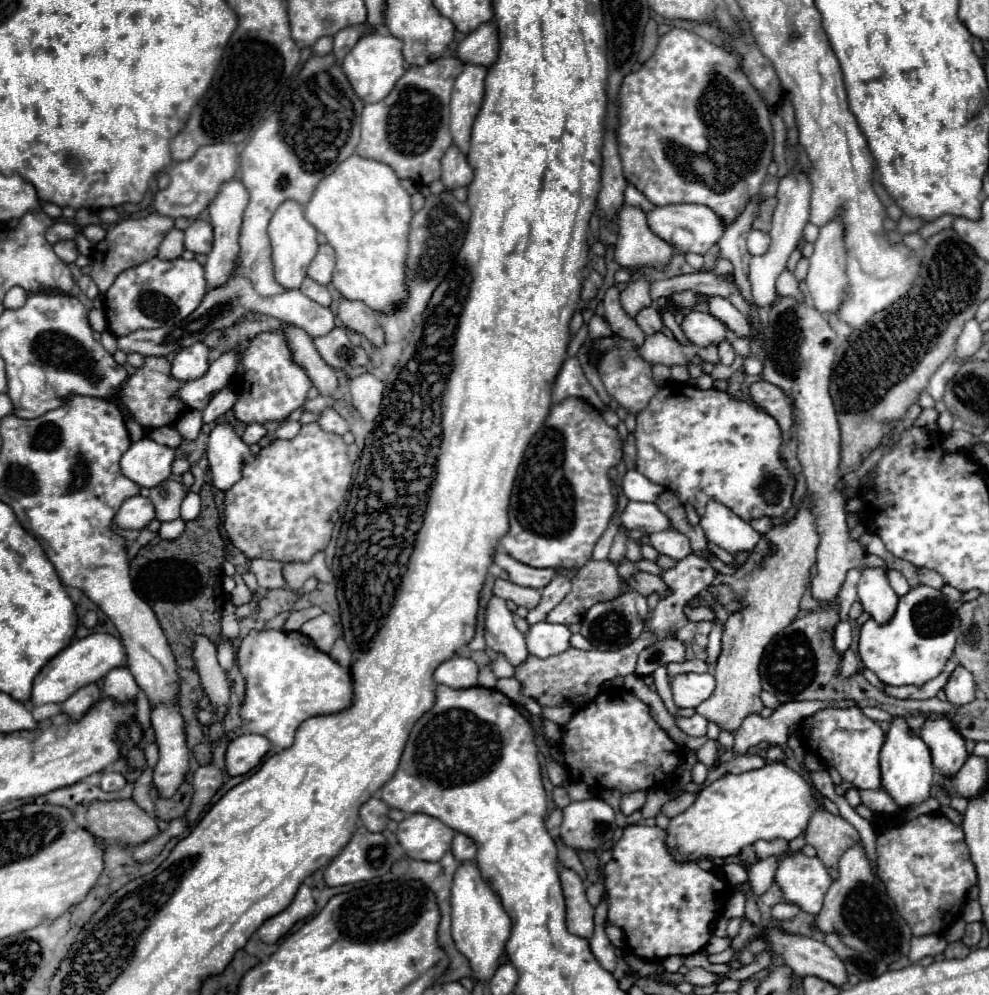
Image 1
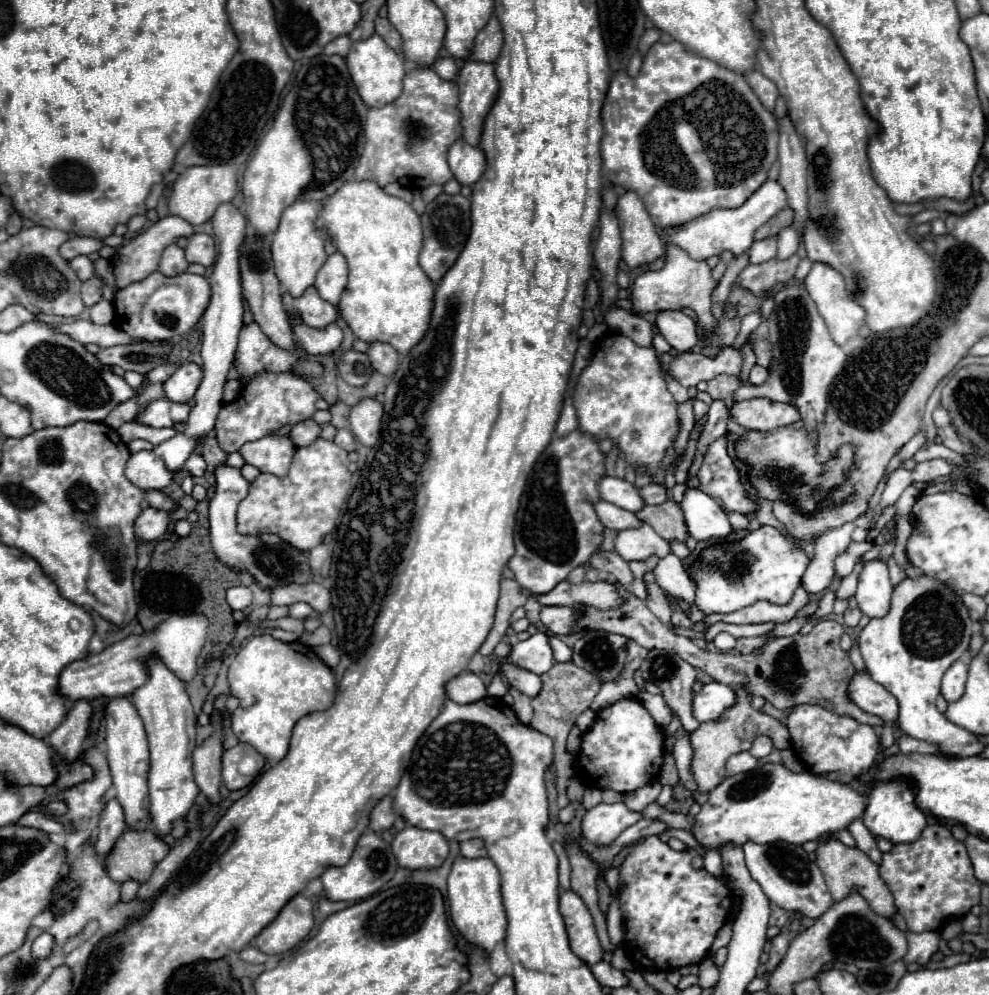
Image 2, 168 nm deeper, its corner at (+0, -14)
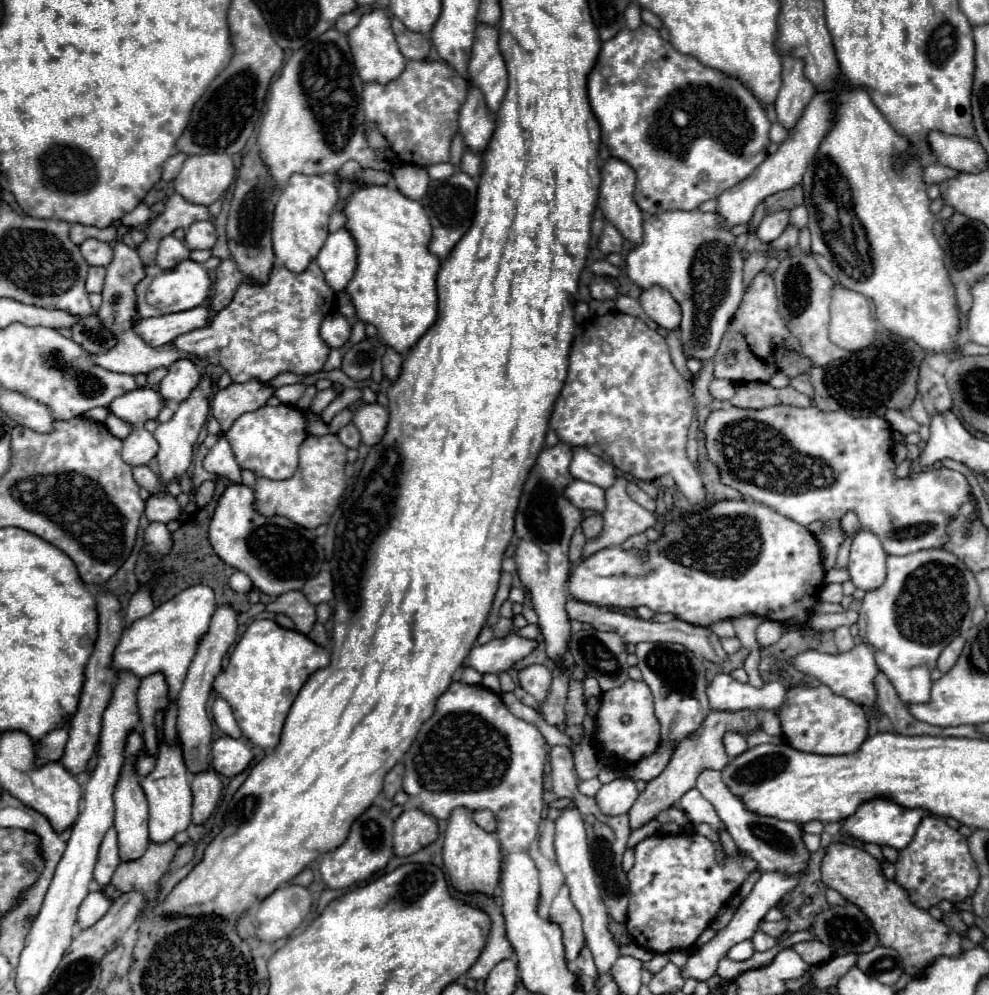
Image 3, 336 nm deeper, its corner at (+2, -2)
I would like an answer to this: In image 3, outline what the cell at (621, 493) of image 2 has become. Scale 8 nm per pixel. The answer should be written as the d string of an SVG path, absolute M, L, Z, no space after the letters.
M582 446L572 448L572 462L570 462L570 474L576 480L584 480L590 484L596 484L600 488L608 488L612 486L612 482L616 480L614 476L614 466L604 462L600 456L594 456L592 452L588 452Z

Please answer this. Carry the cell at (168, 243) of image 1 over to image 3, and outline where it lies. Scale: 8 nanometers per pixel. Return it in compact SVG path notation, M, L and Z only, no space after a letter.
M174 236L162 238L160 248L158 248L158 256L156 256L156 264L160 268L174 268L178 262L190 258L190 250L186 248L184 242L176 240Z

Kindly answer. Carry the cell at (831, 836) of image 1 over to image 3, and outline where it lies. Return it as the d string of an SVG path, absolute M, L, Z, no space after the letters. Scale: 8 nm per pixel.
M832 844L822 860L822 882L840 892L848 902L856 904L866 914L880 944L898 952L908 976L922 976L924 970L940 956L956 958L962 954L962 938L944 922L914 906L908 892L890 882L878 860L874 860L866 850L848 844Z

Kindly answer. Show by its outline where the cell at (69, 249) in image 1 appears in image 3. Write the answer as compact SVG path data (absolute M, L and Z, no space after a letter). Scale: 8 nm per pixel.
M86 240L80 244L80 250L90 266L108 266L112 262L112 244L102 240Z

